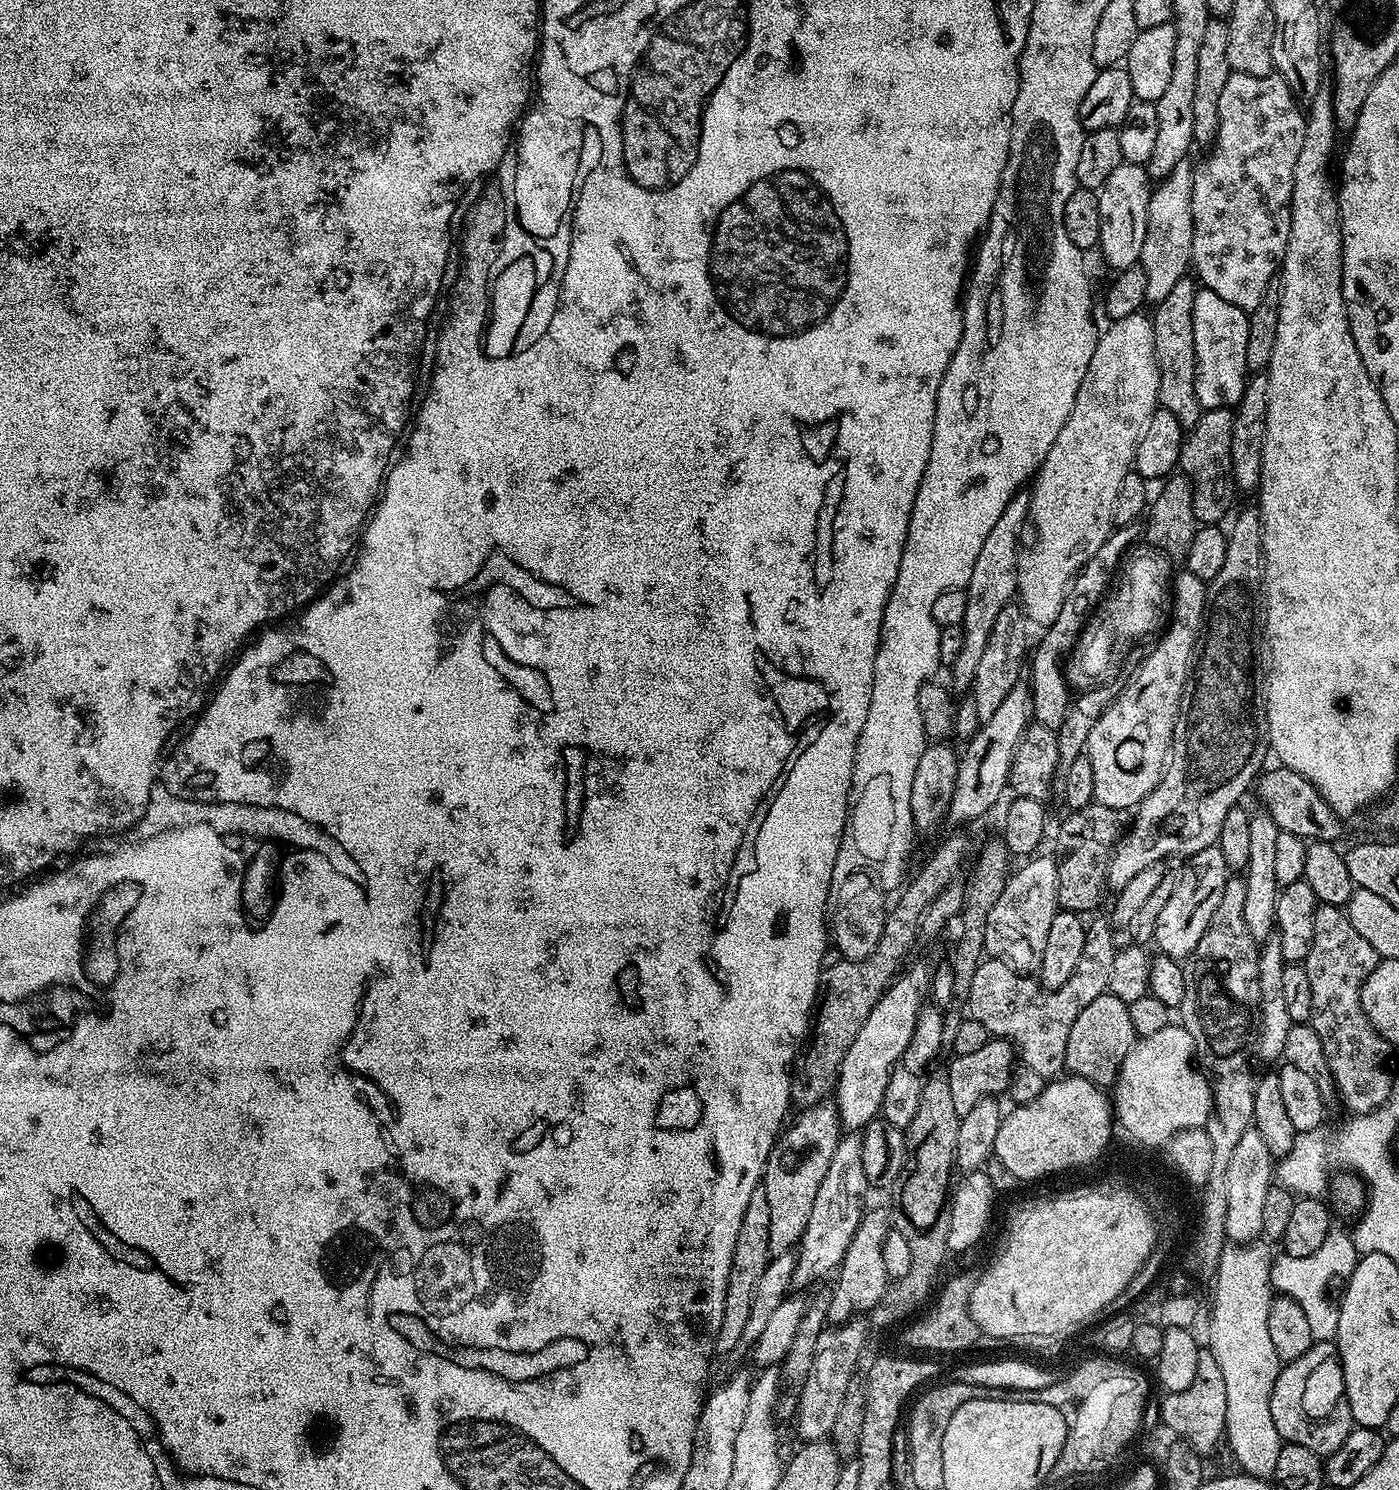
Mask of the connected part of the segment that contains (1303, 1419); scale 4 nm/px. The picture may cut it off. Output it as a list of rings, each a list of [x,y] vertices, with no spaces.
[[[1314,1342],[1302,1358],[1287,1361],[1281,1367],[1270,1394],[1270,1418],[1278,1426],[1281,1441],[1306,1446],[1314,1454],[1326,1458],[1354,1427],[1350,1406],[1344,1399],[1344,1371],[1340,1365],[1340,1351],[1332,1342]]]

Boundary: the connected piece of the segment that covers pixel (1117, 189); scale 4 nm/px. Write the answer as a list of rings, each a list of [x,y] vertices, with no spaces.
[[[1121,163],[1106,178],[1098,190],[1098,214],[1100,215],[1100,242],[1098,252],[1104,255],[1112,270],[1133,267],[1142,254],[1142,242],[1146,238],[1148,207],[1154,191],[1154,181],[1142,164]]]

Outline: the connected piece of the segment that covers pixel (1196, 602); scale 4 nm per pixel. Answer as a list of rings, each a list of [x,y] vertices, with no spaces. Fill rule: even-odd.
[[[1187,570],[1175,573],[1171,587],[1171,615],[1156,649],[1140,664],[1108,709],[1094,722],[1086,755],[1094,766],[1095,803],[1111,808],[1135,809],[1158,786],[1170,759],[1172,735],[1180,699],[1192,667],[1196,638],[1204,624],[1205,581]]]

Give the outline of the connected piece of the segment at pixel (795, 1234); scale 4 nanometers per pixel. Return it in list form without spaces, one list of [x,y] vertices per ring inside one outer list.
[[[821,1102],[803,1109],[799,1115],[796,1124],[789,1123],[781,1131],[775,1146],[770,1150],[762,1177],[762,1187],[766,1190],[766,1203],[770,1206],[770,1253],[772,1256],[792,1252],[799,1245],[802,1234],[806,1230],[806,1222],[810,1222],[810,1210],[814,1207],[818,1186],[822,1186],[822,1178],[826,1178],[830,1158],[834,1158],[834,1150],[842,1137],[840,1115],[835,1103]]]

